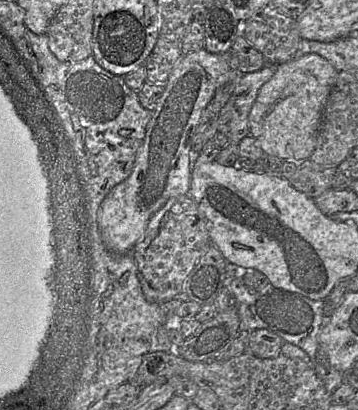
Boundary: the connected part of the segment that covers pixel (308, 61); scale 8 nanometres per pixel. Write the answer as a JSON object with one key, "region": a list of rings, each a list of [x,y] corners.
{"region":[[[315,53],[277,65],[275,74],[261,87],[252,106],[249,114],[249,136],[257,141],[267,155],[276,156],[284,161],[309,159],[316,147],[323,111],[337,76],[338,71],[334,66]]]}

